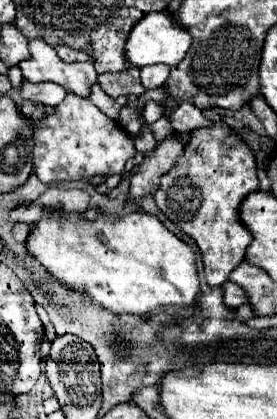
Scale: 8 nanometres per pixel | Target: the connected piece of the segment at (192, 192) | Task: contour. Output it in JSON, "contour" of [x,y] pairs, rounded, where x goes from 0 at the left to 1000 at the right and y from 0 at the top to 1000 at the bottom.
{"contour":[[[801,286],[765,291],[765,301],[693,310],[635,391],[585,415],[556,477],[650,549],[708,573],[729,601],[751,678],[801,683],[830,649],[881,621],[910,558],[866,525],[866,487],[881,468],[931,453],[939,444],[910,353]]]}

